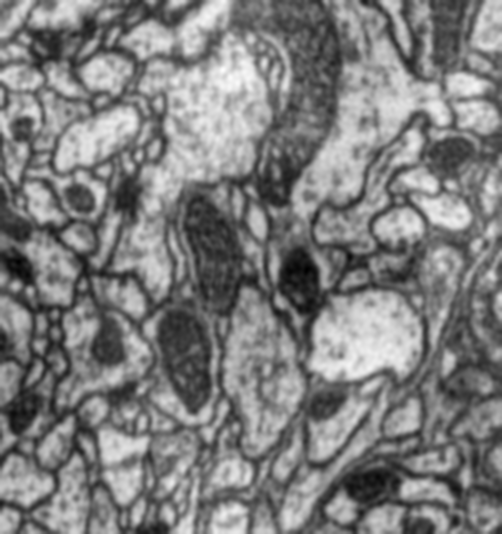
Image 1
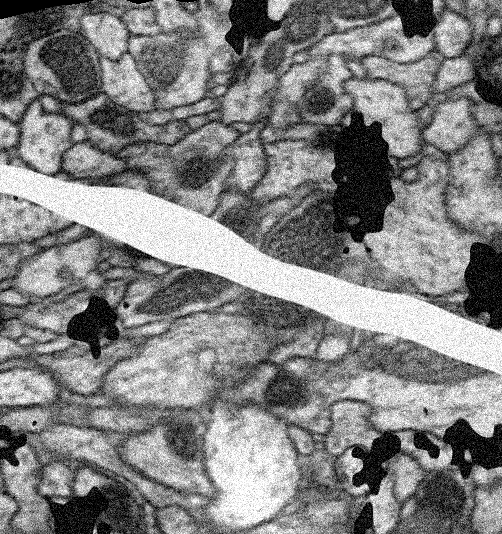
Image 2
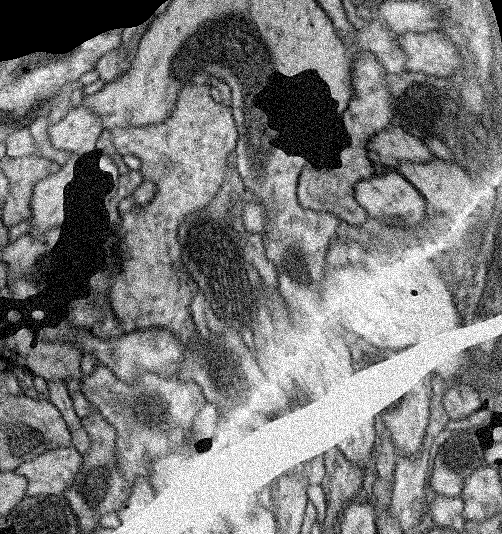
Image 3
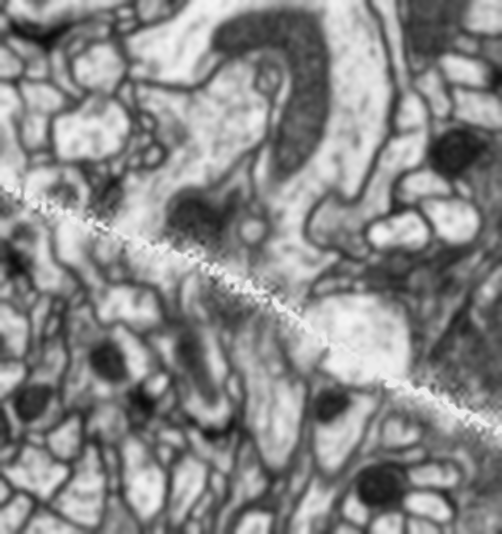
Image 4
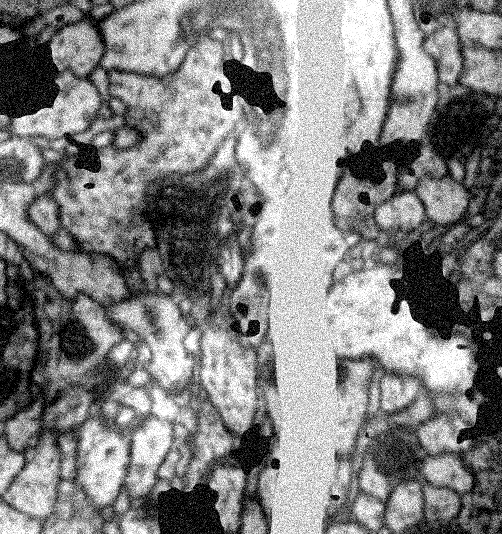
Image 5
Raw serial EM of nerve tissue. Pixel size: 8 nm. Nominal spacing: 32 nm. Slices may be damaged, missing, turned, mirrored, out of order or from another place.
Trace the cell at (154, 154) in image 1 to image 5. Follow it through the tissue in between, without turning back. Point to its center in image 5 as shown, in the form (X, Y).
(125, 138)

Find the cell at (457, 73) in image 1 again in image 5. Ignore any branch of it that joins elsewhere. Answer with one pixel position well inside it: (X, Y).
(494, 31)

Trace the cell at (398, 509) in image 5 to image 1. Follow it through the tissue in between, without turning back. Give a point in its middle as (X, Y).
(381, 530)

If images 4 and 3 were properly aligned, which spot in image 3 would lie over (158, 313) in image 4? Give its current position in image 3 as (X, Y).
(183, 348)

